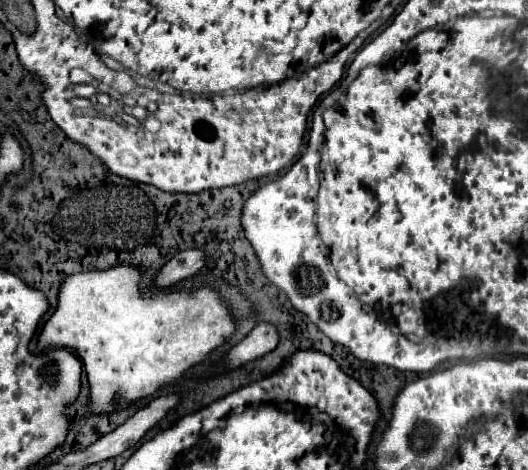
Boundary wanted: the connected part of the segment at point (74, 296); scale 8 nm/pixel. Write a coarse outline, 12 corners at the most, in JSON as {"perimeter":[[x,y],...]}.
{"perimeter":[[68,277],[42,347],[96,413],[174,383],[236,329],[216,289]]}

